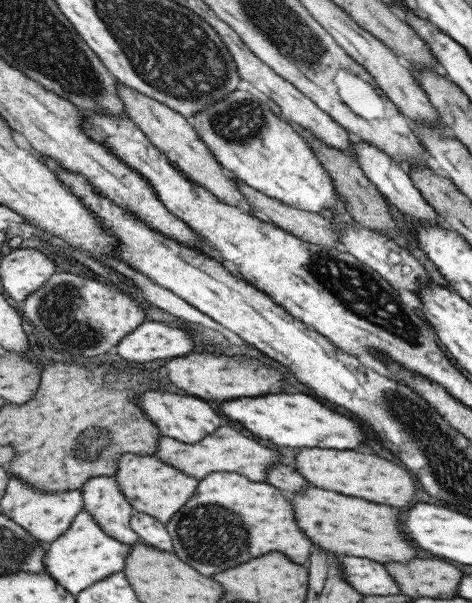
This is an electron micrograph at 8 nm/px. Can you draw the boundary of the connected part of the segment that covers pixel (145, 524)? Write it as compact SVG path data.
M134 512L129 525L137 534L138 542L158 550L171 551L172 539L165 529L165 524L158 522L152 515Z

